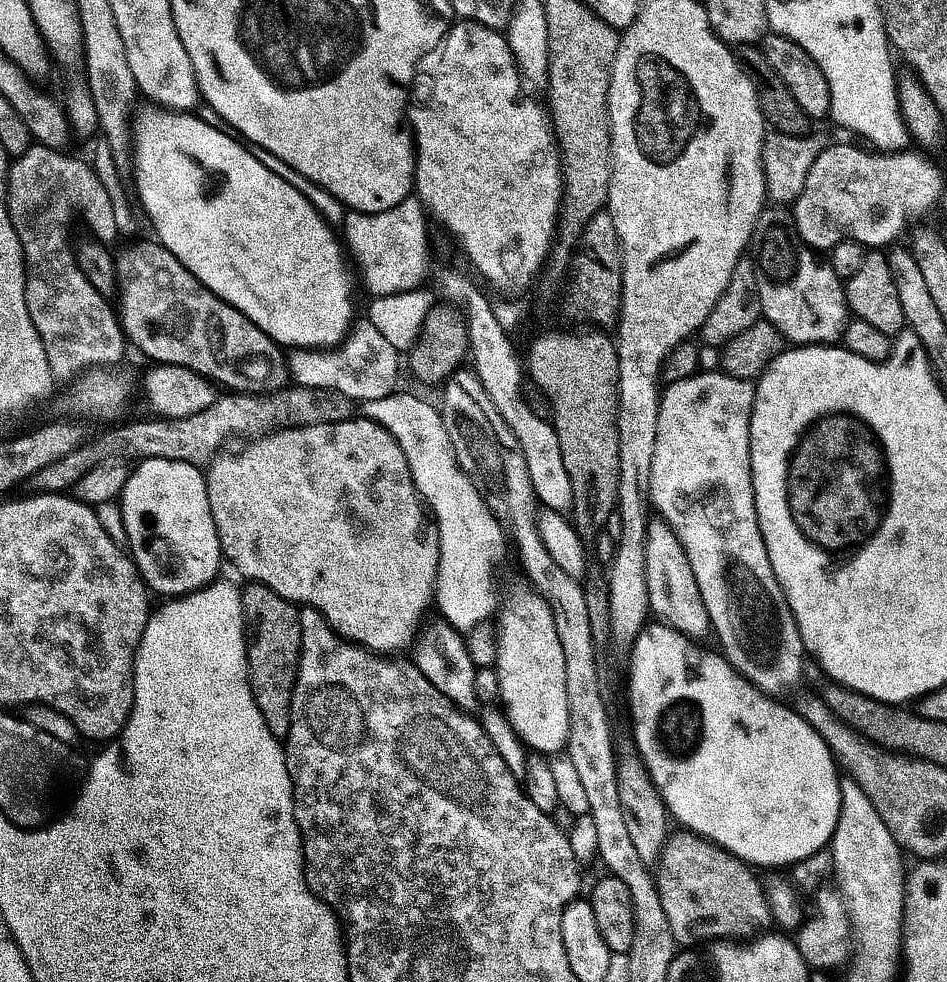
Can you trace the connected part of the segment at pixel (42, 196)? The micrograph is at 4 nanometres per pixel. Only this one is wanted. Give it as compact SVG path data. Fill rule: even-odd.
M33 146L25 150L22 155L15 157L11 161L8 170L8 213L11 217L16 216L16 228L20 228L20 236L24 236L24 248L28 248L28 264L32 264L32 288L28 288L28 300L32 300L32 316L36 316L36 324L40 324L40 332L44 332L44 340L48 340L48 356L52 356L52 368L56 368L56 376L67 376L70 382L80 379L83 374L91 372L93 369L111 369L116 366L120 359L124 356L124 348L126 349L126 337L124 327L120 324L120 317L114 311L113 305L105 299L102 294L98 294L98 290L92 292L94 286L88 288L90 284L84 284L86 274L80 269L76 254L74 251L74 239L72 240L72 219L79 214L82 219L88 223L88 228L93 237L99 240L101 244L112 246L116 240L116 235L120 232L120 220L116 217L116 204L112 201L112 196L108 193L106 185L100 181L100 176L87 164L84 160L75 160L69 153L64 150L55 148L45 148L43 146Z

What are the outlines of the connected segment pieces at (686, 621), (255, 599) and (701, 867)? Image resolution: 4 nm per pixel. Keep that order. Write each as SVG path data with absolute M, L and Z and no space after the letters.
M659 518L653 519L648 526L646 582L649 583L651 615L659 623L667 624L693 642L704 642L700 640L713 635L712 619L706 610L702 590L698 590L698 578L694 578L690 558L672 527Z
M251 582L243 585L241 602L247 628L248 678L252 682L252 692L258 698L290 698L296 689L296 673L300 671L302 654L300 608L264 584Z
M680 830L669 839L658 863L664 870L664 895L662 906L670 922L677 945L681 949L692 948L695 944L707 946L713 942L748 942L773 927L771 908L765 885L749 865L732 856L717 844L711 844L701 836L693 836L687 830Z

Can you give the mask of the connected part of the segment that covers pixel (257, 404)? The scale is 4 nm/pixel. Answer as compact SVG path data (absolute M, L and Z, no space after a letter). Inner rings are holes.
M289 386L280 392L264 396L227 393L221 395L208 410L186 419L151 418L152 420L146 422L134 422L108 430L96 440L94 438L87 441L72 454L44 468L29 480L28 486L33 493L69 491L77 485L82 476L108 458L123 455L126 450L138 454L137 457L143 459L180 461L200 468L209 465L222 450L220 448L238 438L253 440L286 429L340 424L355 417L354 408L356 408L355 401L338 391L302 386Z

